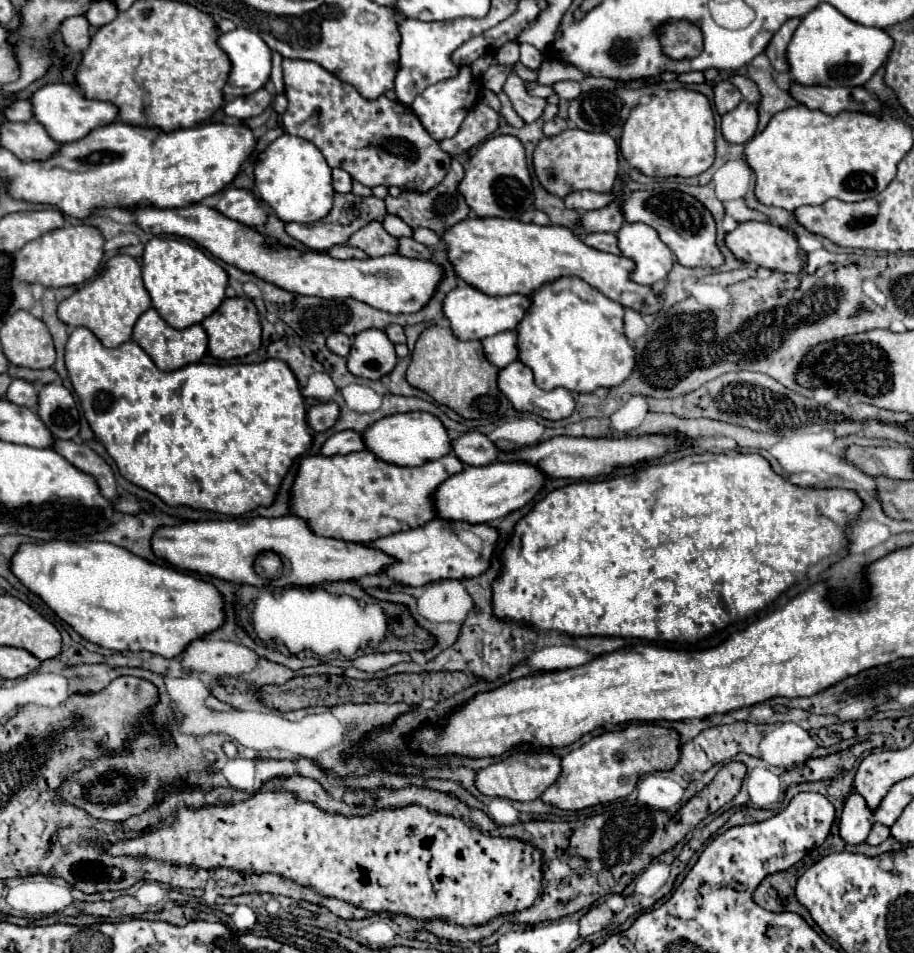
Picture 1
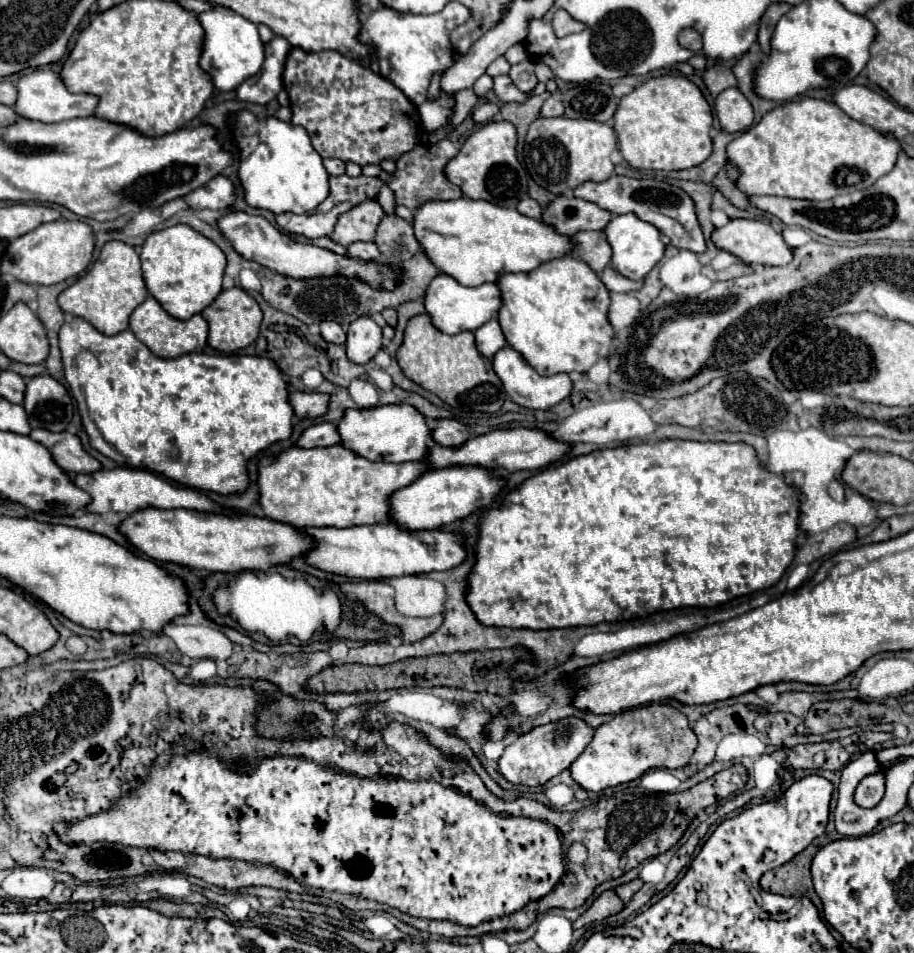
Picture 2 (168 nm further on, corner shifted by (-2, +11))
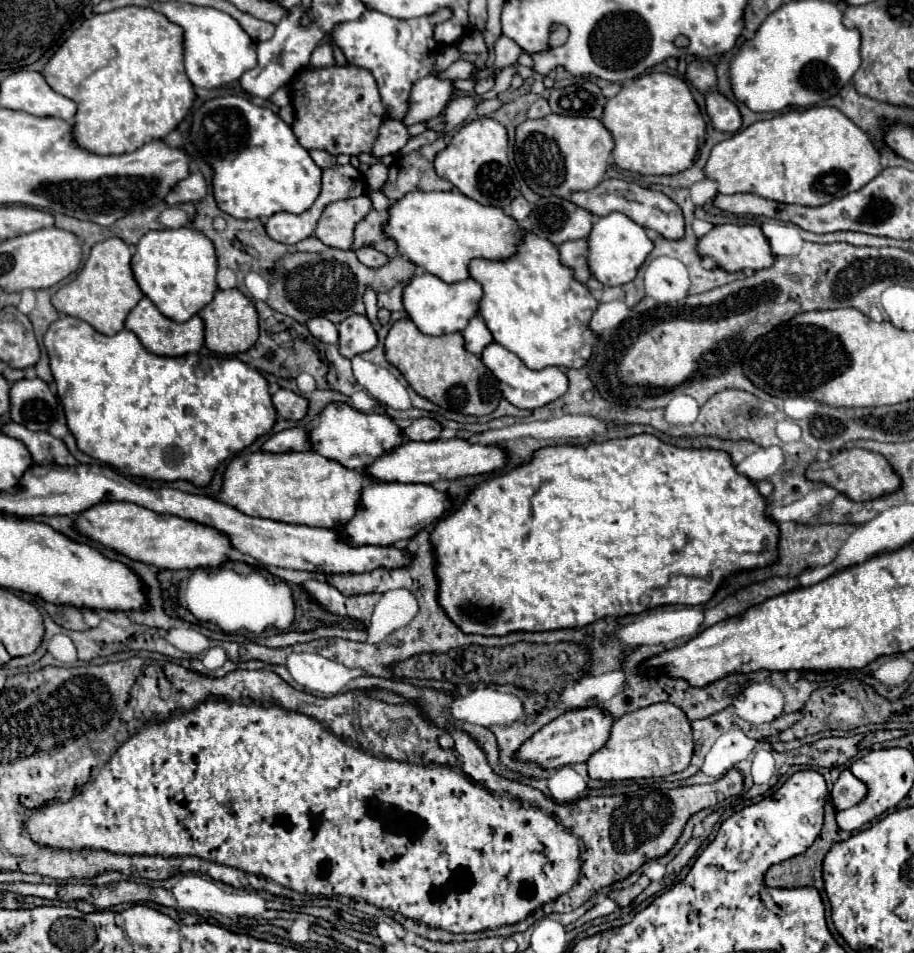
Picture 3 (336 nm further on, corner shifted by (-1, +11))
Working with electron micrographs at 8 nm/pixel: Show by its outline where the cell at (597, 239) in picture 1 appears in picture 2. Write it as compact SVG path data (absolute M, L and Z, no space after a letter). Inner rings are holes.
M578 232L570 238L570 242L574 244L572 256L586 262L594 272L602 272L610 264L612 250L604 232Z

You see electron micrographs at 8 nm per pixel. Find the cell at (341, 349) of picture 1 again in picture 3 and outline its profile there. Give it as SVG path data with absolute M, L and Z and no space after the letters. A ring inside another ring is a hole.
M313 318L313 320L309 320L307 328L321 342L327 342L327 344L337 344L339 342L337 326L333 322L325 320L325 318Z

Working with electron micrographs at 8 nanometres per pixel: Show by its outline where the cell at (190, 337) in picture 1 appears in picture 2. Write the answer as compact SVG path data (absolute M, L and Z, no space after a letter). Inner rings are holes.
M148 296L130 314L130 330L138 336L138 340L142 340L160 358L176 358L176 356L200 350L206 346L206 336L208 336L208 324L200 314L192 316L190 320L172 318L152 296Z

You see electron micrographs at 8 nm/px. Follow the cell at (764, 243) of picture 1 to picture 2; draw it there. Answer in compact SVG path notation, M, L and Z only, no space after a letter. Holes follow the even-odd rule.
M730 220L726 226L712 232L712 242L730 254L734 254L744 264L762 266L786 266L792 260L792 248L786 246L780 232L776 232L768 222L762 220Z

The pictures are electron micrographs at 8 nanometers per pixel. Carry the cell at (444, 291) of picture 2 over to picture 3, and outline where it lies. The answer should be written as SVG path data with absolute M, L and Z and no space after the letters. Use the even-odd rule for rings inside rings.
M429 272L415 276L411 282L407 282L403 290L403 304L409 318L417 324L417 328L423 334L433 334L433 336L449 334L449 332L463 332L469 320L479 314L481 298L483 298L483 288L473 278L447 284Z

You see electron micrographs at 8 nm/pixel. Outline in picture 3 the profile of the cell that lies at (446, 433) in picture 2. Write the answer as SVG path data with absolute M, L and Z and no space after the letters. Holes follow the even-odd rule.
M421 418L421 420L415 420L409 428L405 428L405 436L409 440L437 440L441 436L441 430L443 426L435 420L435 418Z

